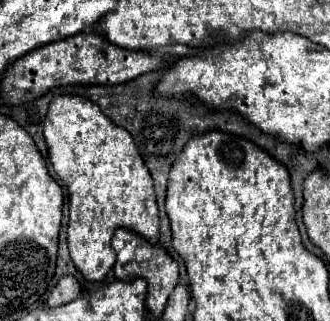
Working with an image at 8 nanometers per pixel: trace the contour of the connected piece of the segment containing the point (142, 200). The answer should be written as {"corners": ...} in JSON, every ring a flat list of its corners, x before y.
{"corners":[[67,94,55,96,47,110,43,134,45,134,47,152,53,170,61,176,61,180,67,184,69,190,69,238,67,240,69,240,71,260,85,280,103,282,115,264,111,238,117,228,133,230,143,238,147,238,151,244,159,242,159,216,157,216,157,202,153,192,153,178,133,138,129,138,129,132,121,130,119,126,113,126,113,122,109,122,93,102,81,96,67,96]]}

